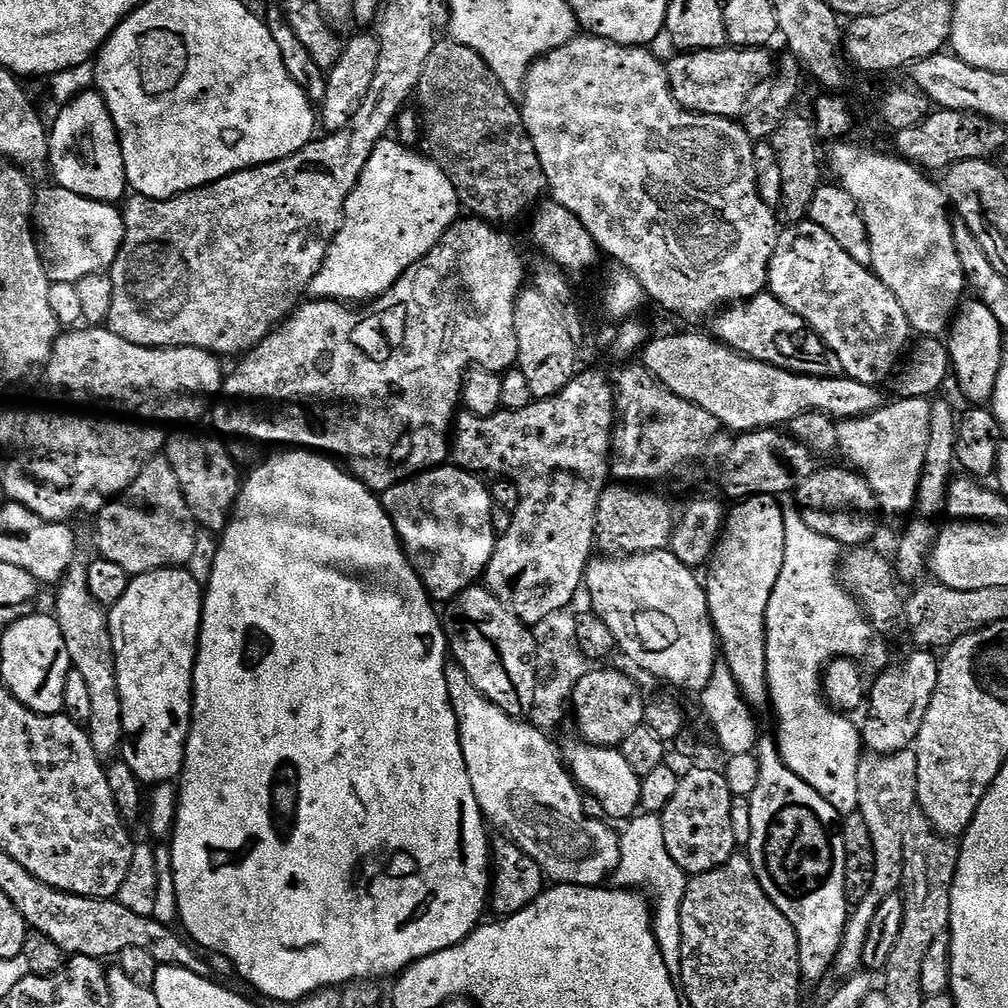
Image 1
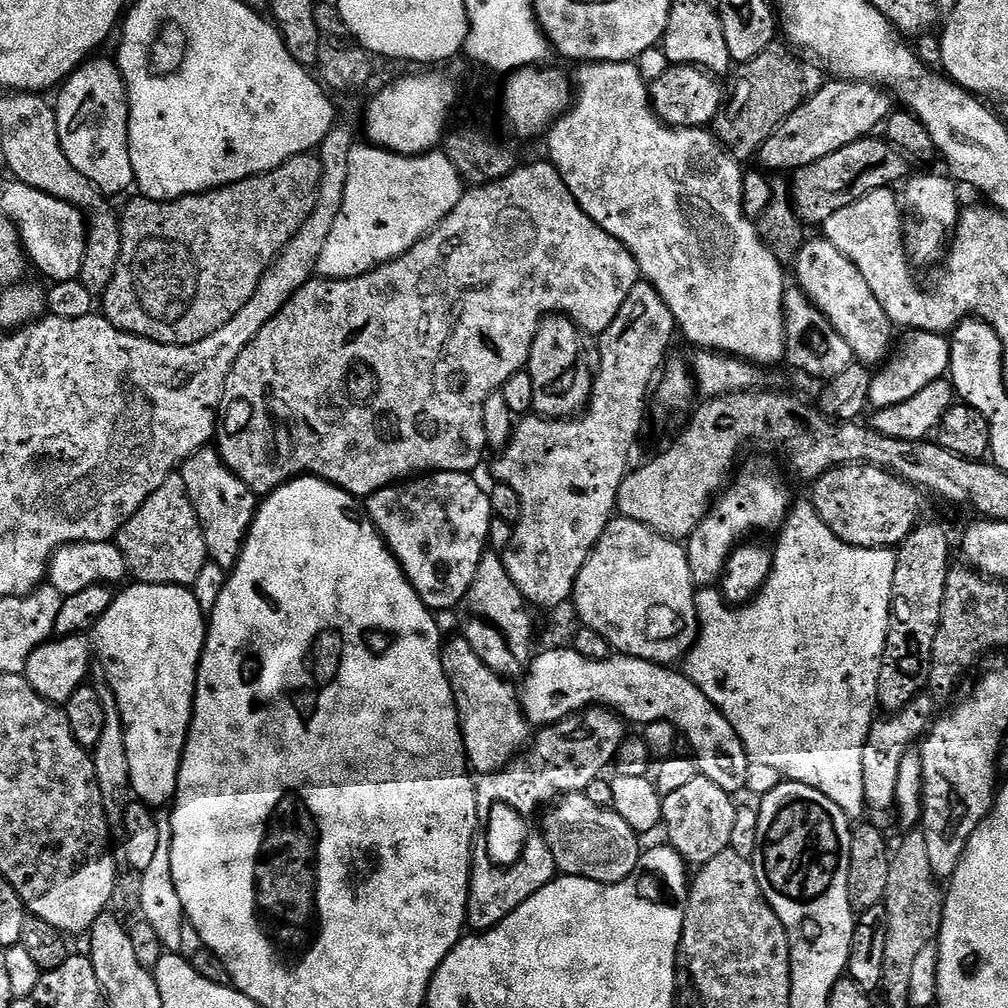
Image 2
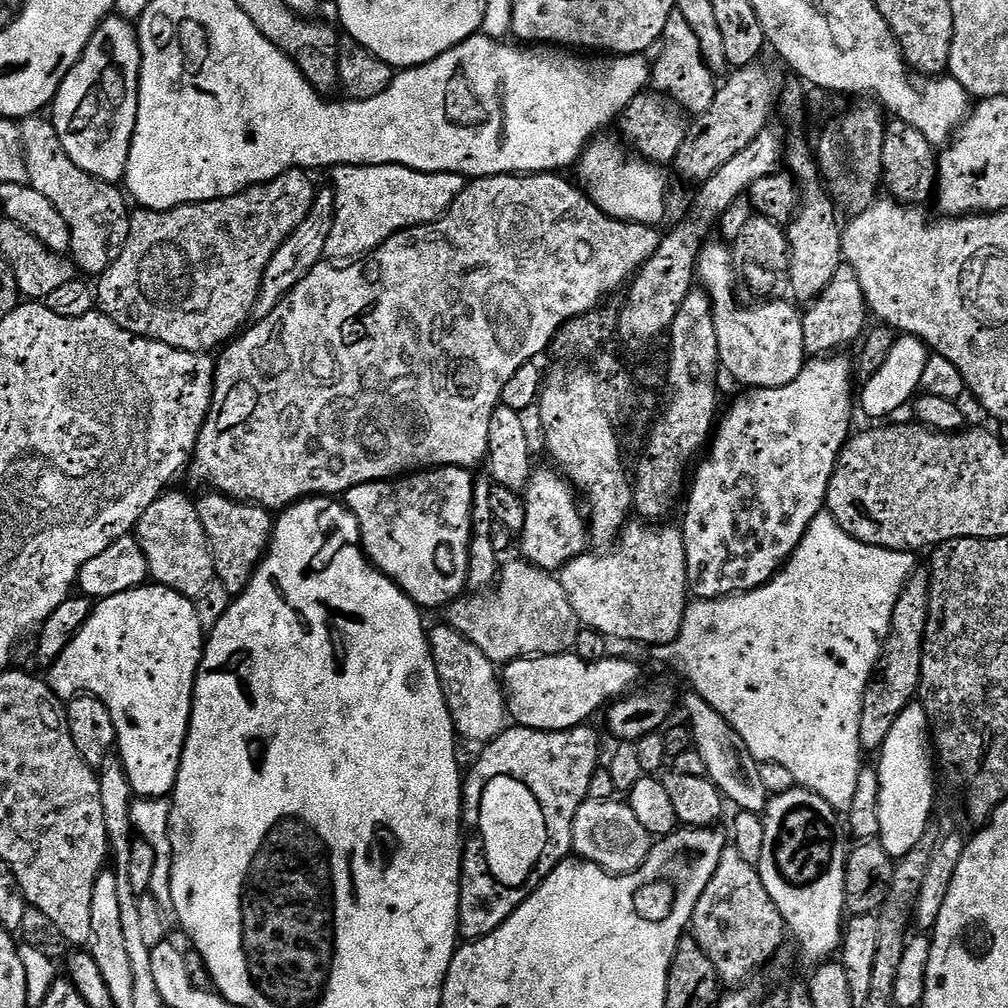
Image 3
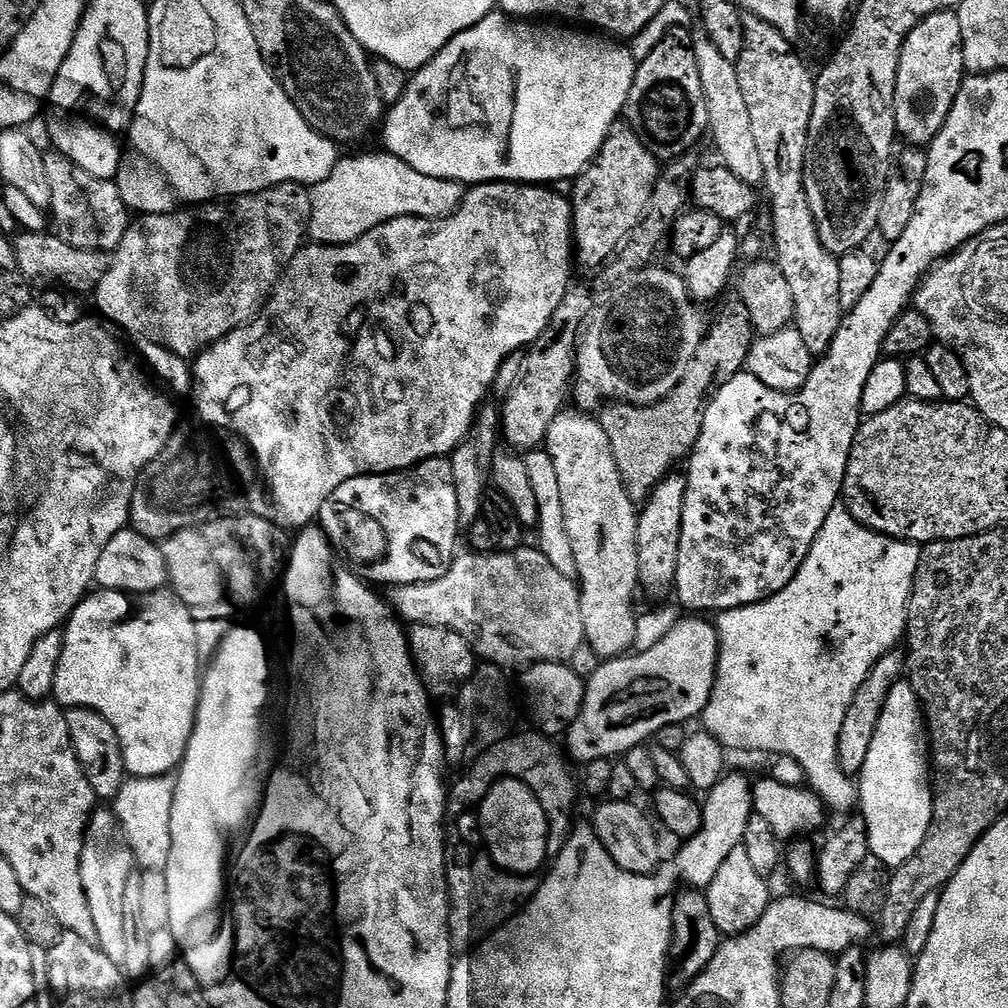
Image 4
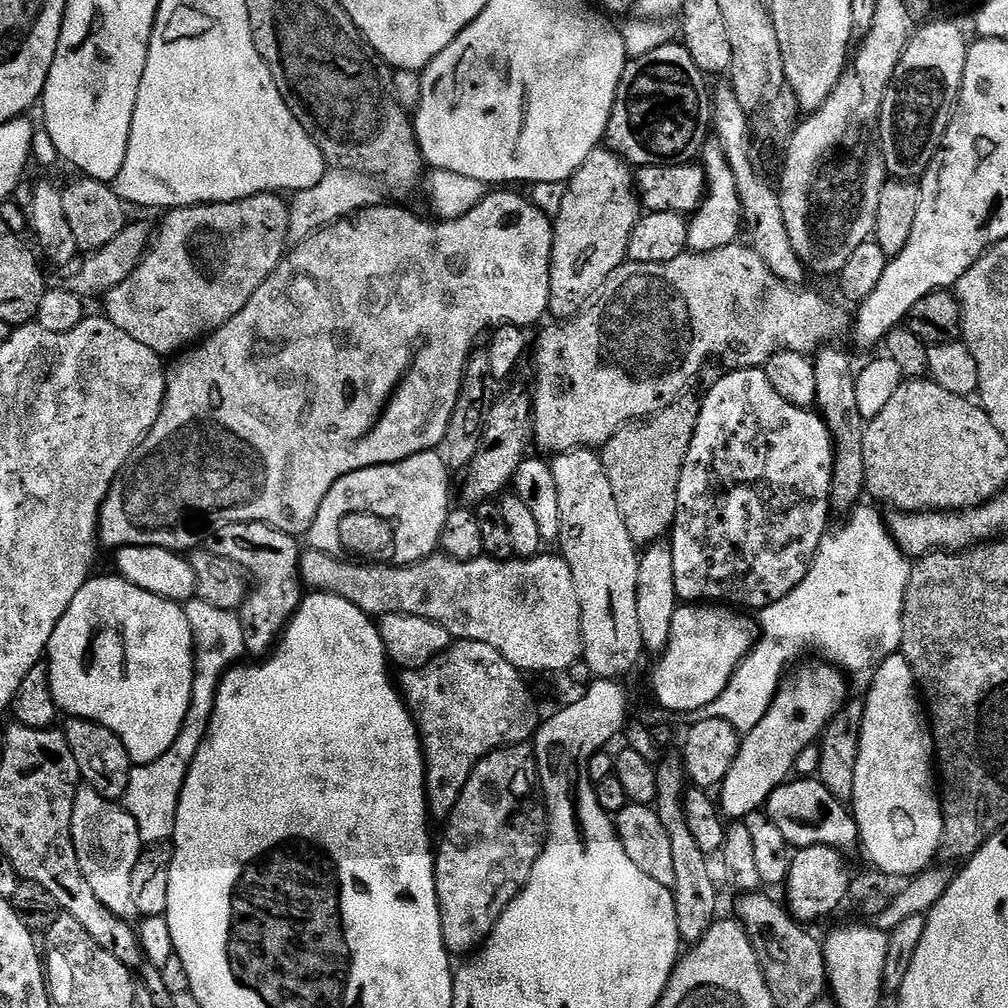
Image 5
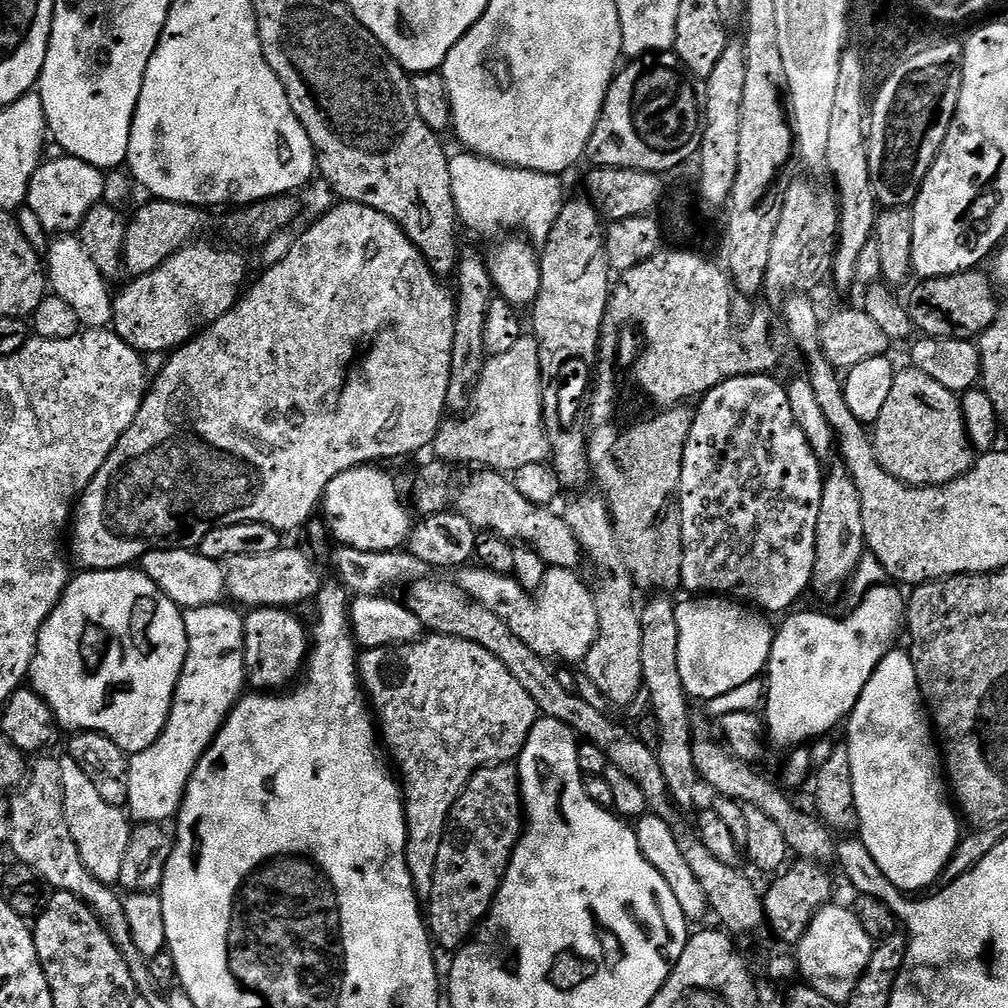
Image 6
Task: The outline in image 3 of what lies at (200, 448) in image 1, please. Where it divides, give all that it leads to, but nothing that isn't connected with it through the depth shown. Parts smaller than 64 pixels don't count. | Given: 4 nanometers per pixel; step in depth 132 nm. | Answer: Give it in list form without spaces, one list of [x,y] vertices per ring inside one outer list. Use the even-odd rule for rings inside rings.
[[[209,491],[207,495],[196,500],[196,509],[202,518],[202,526],[206,530],[206,538],[214,558],[216,579],[220,580],[222,586],[226,586],[226,590],[230,590],[230,594],[235,598],[246,590],[250,578],[256,573],[256,567],[267,553],[268,543],[272,541],[274,516],[269,509],[262,508],[258,504],[232,500],[228,496],[223,496],[221,492]]]

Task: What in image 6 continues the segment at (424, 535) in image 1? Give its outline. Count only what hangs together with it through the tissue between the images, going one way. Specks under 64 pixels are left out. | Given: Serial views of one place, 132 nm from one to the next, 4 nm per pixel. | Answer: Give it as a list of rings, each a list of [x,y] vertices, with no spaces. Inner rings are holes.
[[[383,467],[351,468],[338,474],[338,478],[334,478],[330,486],[326,486],[322,516],[331,535],[336,535],[343,547],[367,552],[395,552],[409,543],[414,527],[413,513],[405,497],[404,500],[400,497],[395,482],[380,468]]]

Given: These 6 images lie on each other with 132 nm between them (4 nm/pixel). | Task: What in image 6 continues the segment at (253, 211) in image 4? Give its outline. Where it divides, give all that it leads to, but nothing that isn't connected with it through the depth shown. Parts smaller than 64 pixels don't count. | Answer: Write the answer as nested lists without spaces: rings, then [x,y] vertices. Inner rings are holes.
[[[200,243],[189,244],[164,260],[158,270],[135,277],[133,284],[115,293],[111,327],[134,351],[171,353],[218,322],[240,299],[248,276],[243,254],[235,247]]]

